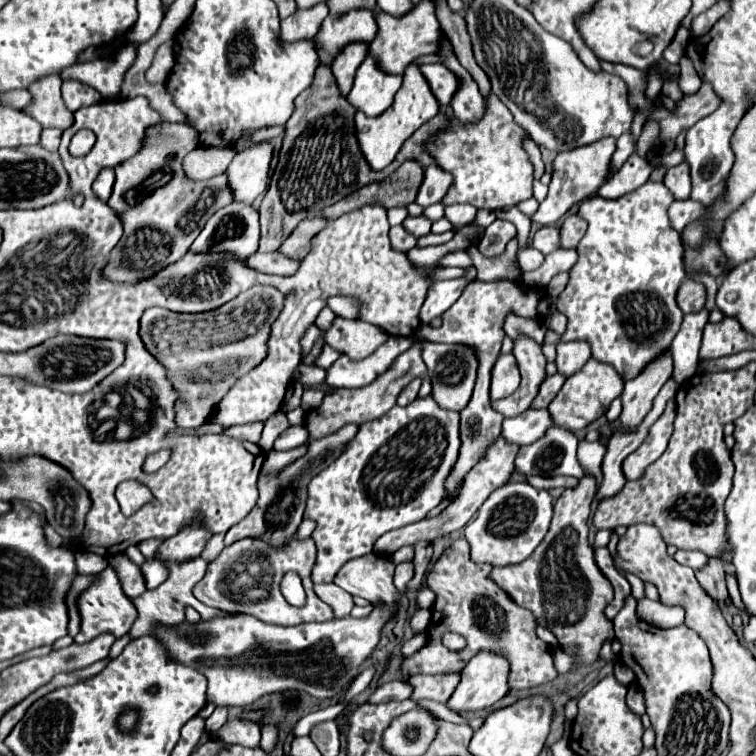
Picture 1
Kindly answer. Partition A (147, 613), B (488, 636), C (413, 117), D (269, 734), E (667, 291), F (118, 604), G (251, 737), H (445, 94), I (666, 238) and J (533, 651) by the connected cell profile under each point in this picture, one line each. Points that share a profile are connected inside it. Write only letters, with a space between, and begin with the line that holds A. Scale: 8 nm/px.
A
B J
C
D
E I
F
G
H

